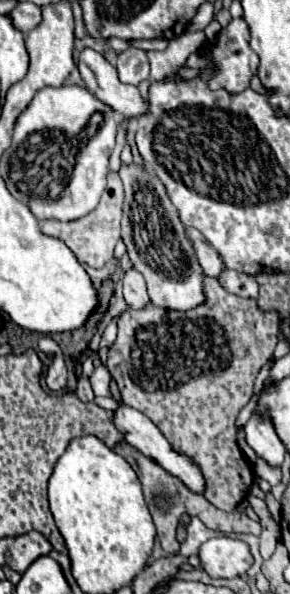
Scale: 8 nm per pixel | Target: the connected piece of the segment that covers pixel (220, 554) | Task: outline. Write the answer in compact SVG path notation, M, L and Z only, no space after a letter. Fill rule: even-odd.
M229 536L207 540L199 550L199 558L203 562L203 570L209 572L209 576L213 578L243 576L253 564L249 546L243 540Z

